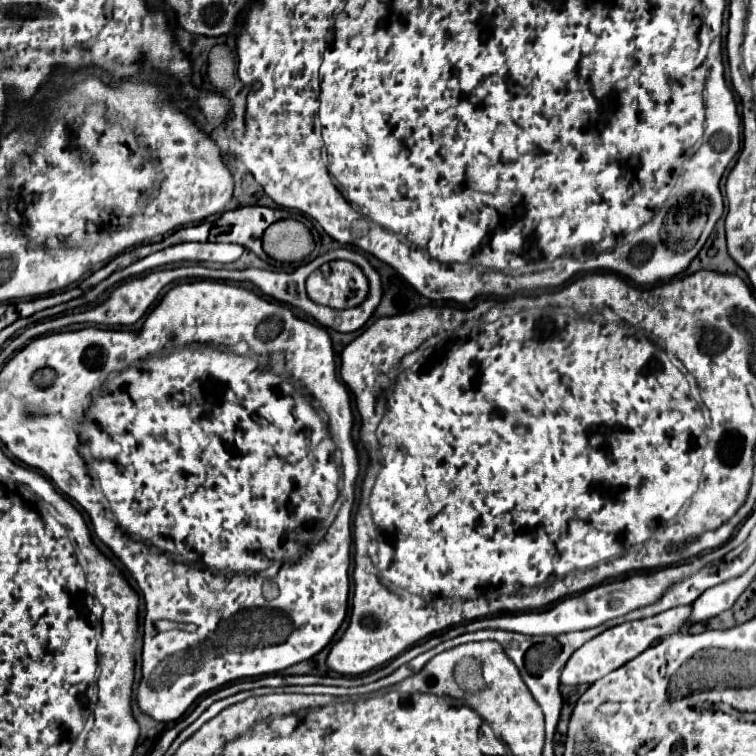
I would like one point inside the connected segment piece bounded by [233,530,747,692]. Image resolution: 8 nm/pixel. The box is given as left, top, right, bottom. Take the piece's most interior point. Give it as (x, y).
(593, 607)

